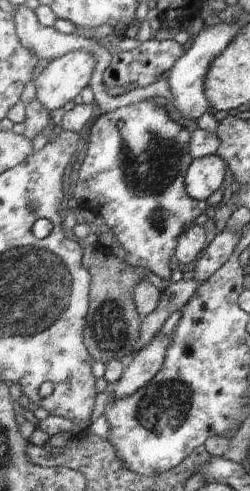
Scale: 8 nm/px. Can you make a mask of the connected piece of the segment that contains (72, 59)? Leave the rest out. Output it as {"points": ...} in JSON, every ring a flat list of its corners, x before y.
{"points":[[77,50,48,62,48,65,34,81,36,88,35,99,45,104,47,109,55,111,65,107,69,101,81,95,85,87,92,85,94,75,97,75,98,57,93,51]]}

